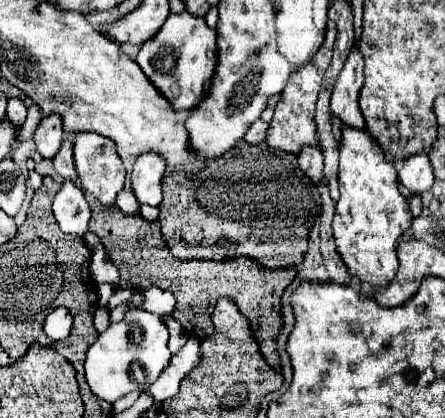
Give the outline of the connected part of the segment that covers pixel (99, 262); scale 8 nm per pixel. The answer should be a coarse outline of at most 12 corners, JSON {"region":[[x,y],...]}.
{"region":[[98,241],[90,273],[96,283],[116,285],[118,269]]}

